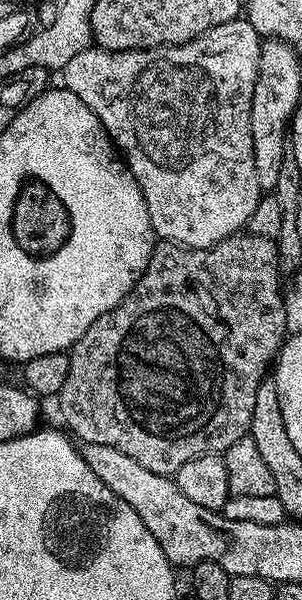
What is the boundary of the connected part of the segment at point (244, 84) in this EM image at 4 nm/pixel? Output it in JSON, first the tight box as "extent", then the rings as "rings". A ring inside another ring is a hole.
{"extent":[60,16,263,250],"rings":[[[238,16],[227,20],[227,24],[219,24],[207,32],[203,32],[190,42],[178,46],[152,46],[146,50],[105,50],[102,46],[90,44],[83,52],[67,60],[60,71],[64,89],[75,92],[95,116],[103,124],[103,128],[113,139],[114,146],[123,155],[125,164],[135,176],[139,188],[143,192],[143,200],[147,204],[147,212],[151,216],[153,233],[158,239],[176,242],[179,246],[190,246],[198,250],[219,244],[238,232],[244,231],[249,224],[251,212],[255,212],[255,204],[263,197],[263,188],[259,184],[259,176],[255,176],[255,148],[251,140],[251,96],[255,96],[255,80],[259,76],[259,56],[261,55],[261,35],[255,32],[249,19]]]}

